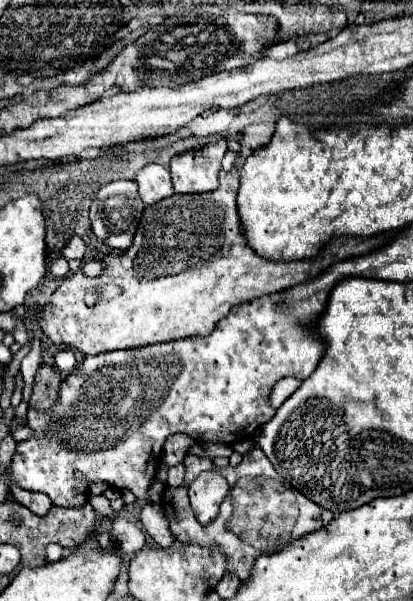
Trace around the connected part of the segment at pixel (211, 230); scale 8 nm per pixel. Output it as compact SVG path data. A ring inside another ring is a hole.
M231 169L229 173L221 171L219 181L221 181L219 189L211 193L195 193L195 195L175 193L147 207L137 227L133 245L121 255L115 255L115 253L107 255L103 259L107 269L103 271L101 277L89 279L81 271L65 277L59 289L51 295L49 303L39 313L39 323L41 323L43 333L55 345L67 345L85 355L99 355L99 353L107 353L115 349L133 349L141 345L193 337L193 335L209 335L213 327L217 325L217 321L223 319L227 311L231 311L231 307L245 303L259 295L269 295L269 293L277 293L277 291L295 287L295 285L307 283L315 279L315 275L321 275L323 271L327 271L327 267L331 267L333 263L363 255L387 243L387 235L377 235L377 237L367 237L367 239L337 237L315 259L303 259L303 261L291 261L291 263L267 261L247 247L247 243L243 241L241 229L239 229L239 213L235 205L239 173L235 169ZM101 283L115 283L123 287L123 293L115 299L99 301L95 307L87 307L83 301L87 289L101 285Z

